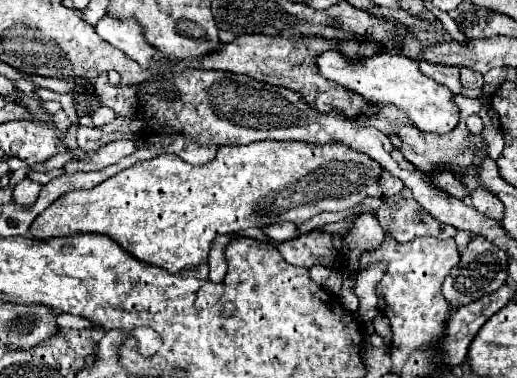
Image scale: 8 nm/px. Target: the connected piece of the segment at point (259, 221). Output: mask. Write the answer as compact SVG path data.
M252 142L248 146L222 146L216 158L202 166L192 166L174 154L162 154L118 172L92 190L72 190L62 194L44 214L40 214L28 236L48 240L72 234L104 234L118 242L122 250L136 260L164 268L172 274L186 266L198 266L208 260L210 244L216 236L246 228L262 228L272 222L306 222L320 212L348 210L368 196L382 196L378 178L384 168L368 154L362 154L346 144L304 144L304 142Z

